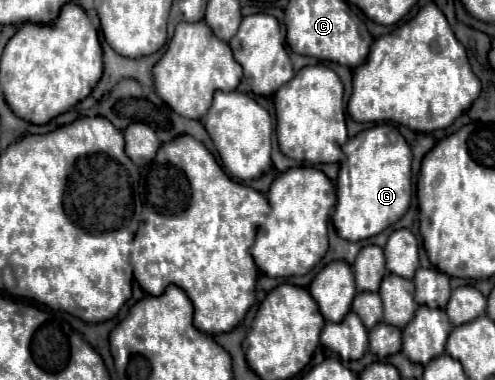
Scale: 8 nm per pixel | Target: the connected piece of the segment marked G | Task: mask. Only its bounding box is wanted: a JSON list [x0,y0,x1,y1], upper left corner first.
[332,123,412,241]

